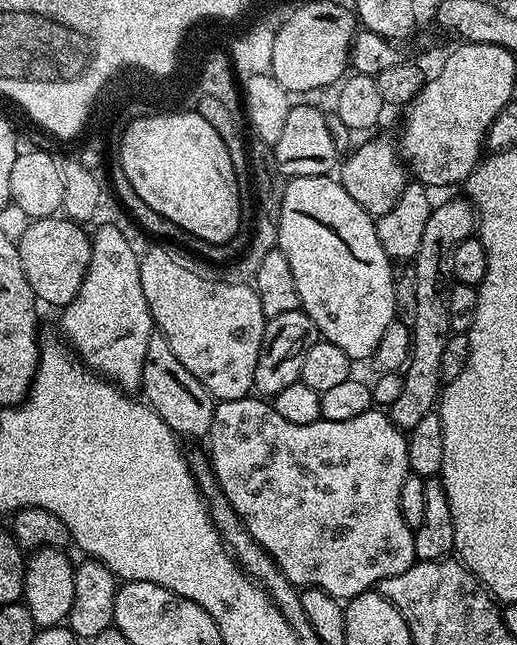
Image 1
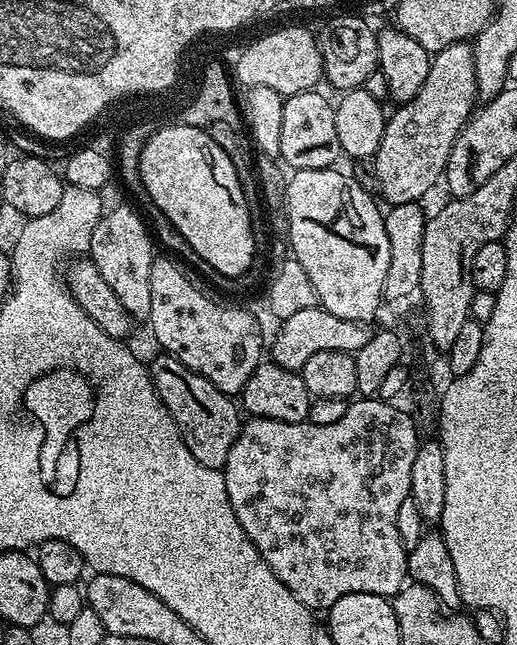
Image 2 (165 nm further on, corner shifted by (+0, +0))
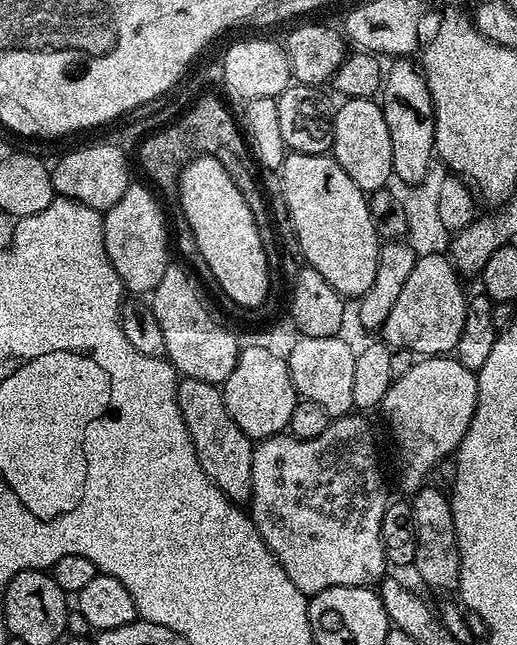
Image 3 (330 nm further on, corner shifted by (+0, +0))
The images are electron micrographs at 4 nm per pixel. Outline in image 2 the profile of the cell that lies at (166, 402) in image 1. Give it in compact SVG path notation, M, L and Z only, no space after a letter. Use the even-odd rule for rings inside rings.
M159 355L153 358L152 364L150 360L152 385L158 398L183 432L190 454L194 454L202 466L223 469L230 446L234 446L242 427L242 412L237 401L235 404L232 401L235 399L229 393L218 390L218 386L202 378L202 374L190 370L190 366L182 366L178 358Z

